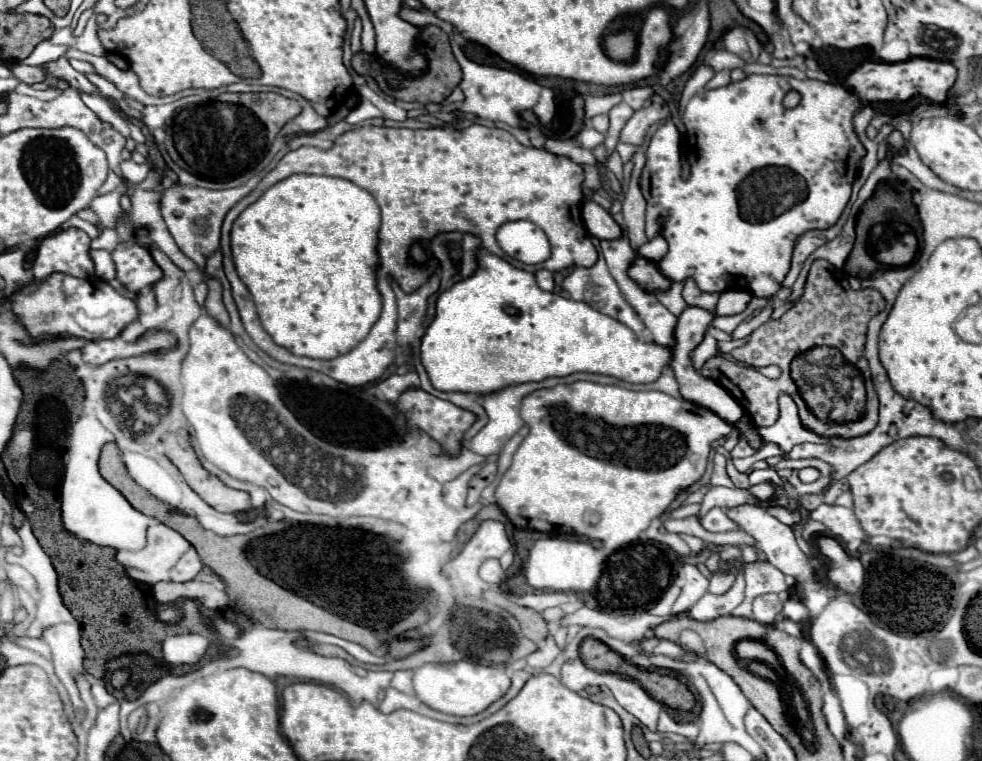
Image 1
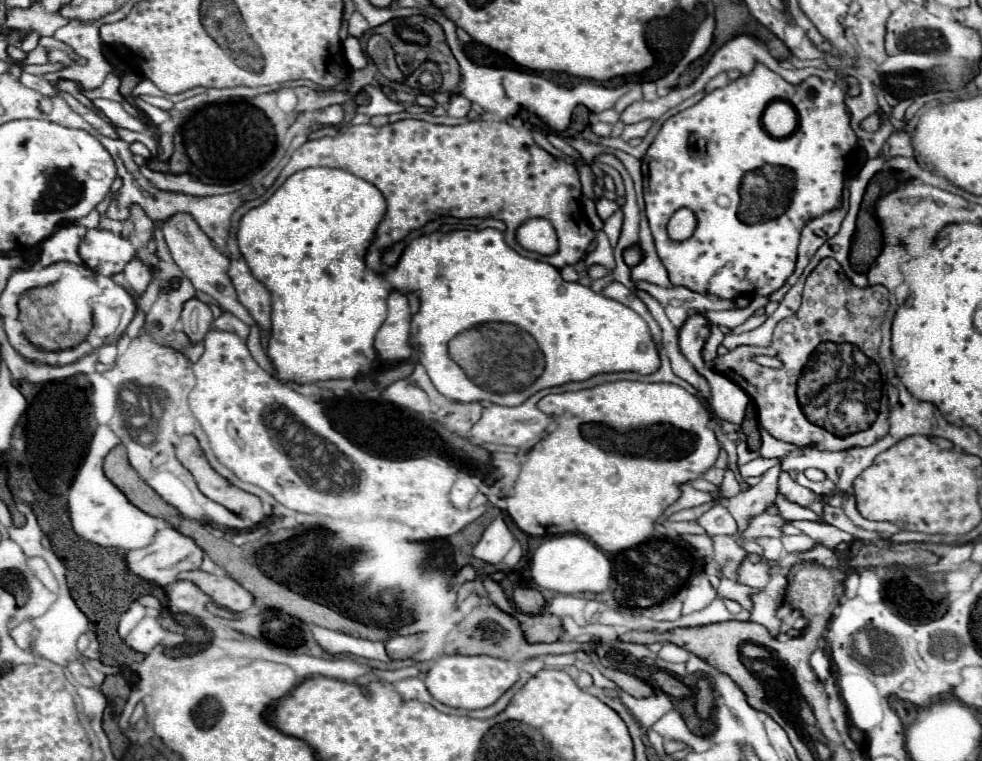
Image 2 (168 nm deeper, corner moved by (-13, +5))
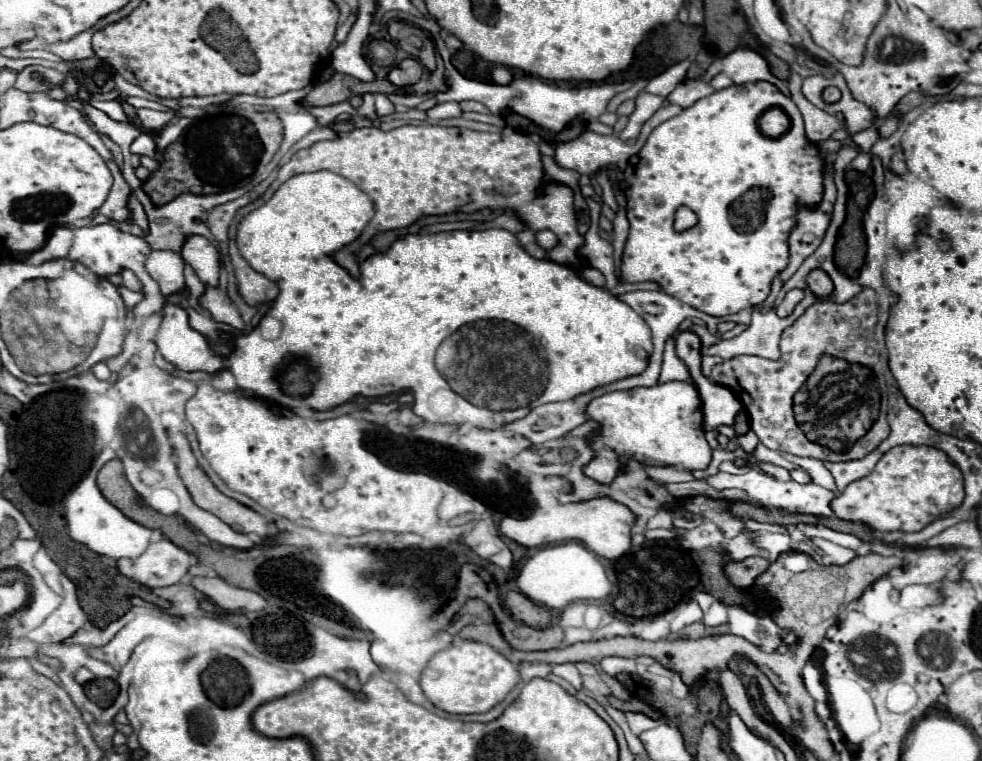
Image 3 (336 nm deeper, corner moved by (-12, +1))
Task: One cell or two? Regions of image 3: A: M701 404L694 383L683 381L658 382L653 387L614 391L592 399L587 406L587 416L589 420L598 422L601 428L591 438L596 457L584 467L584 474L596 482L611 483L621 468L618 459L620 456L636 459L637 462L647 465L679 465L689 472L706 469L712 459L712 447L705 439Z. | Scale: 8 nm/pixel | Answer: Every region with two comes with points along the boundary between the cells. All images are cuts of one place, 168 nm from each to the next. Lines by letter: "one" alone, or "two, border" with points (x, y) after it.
A: one

